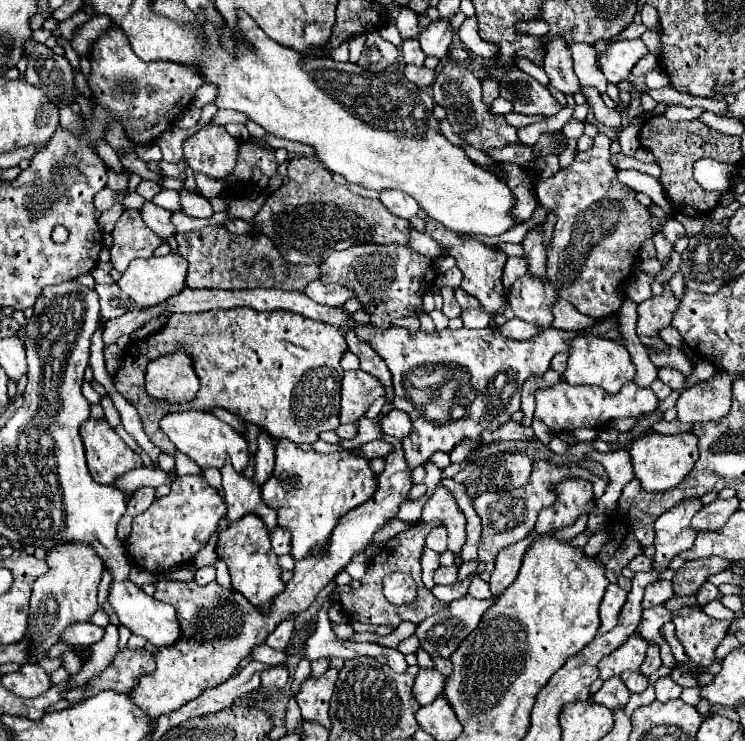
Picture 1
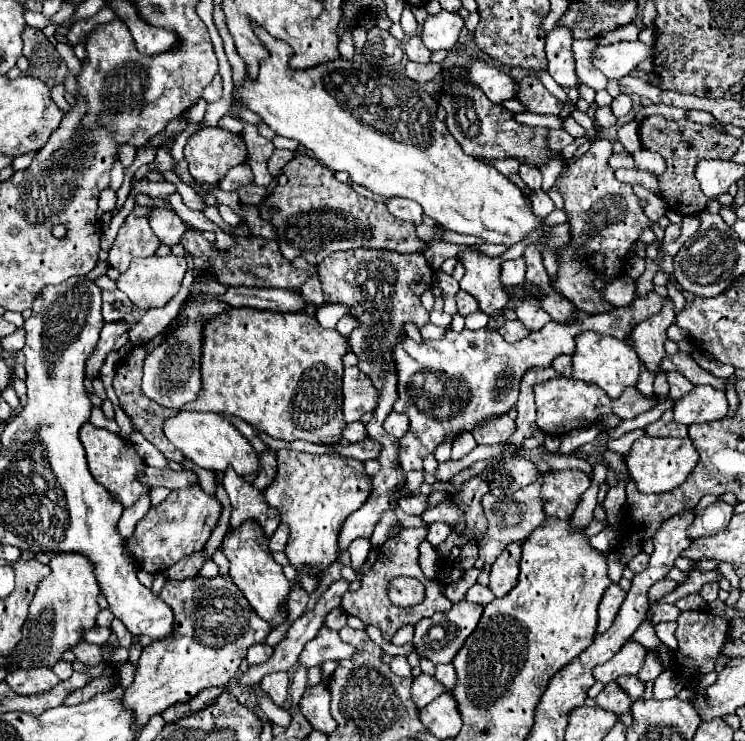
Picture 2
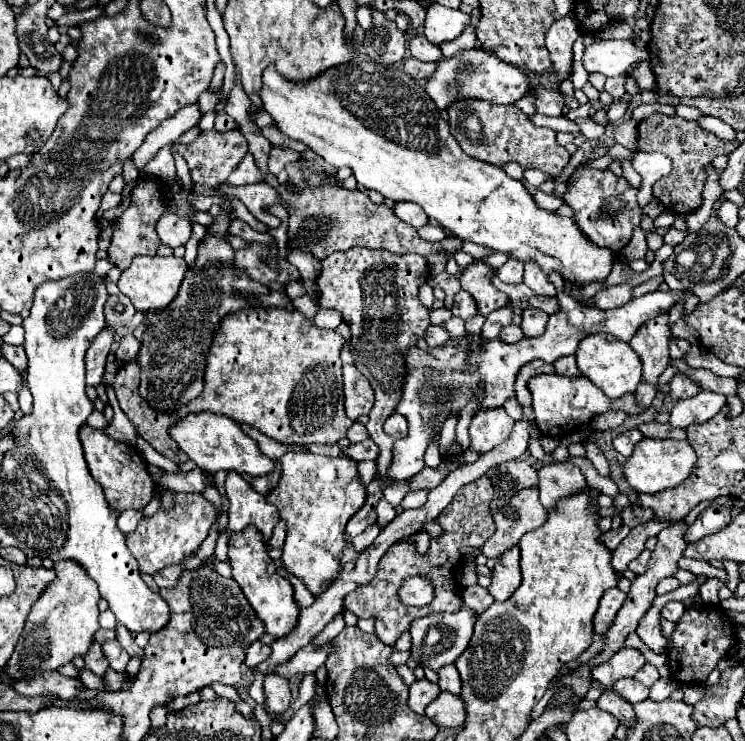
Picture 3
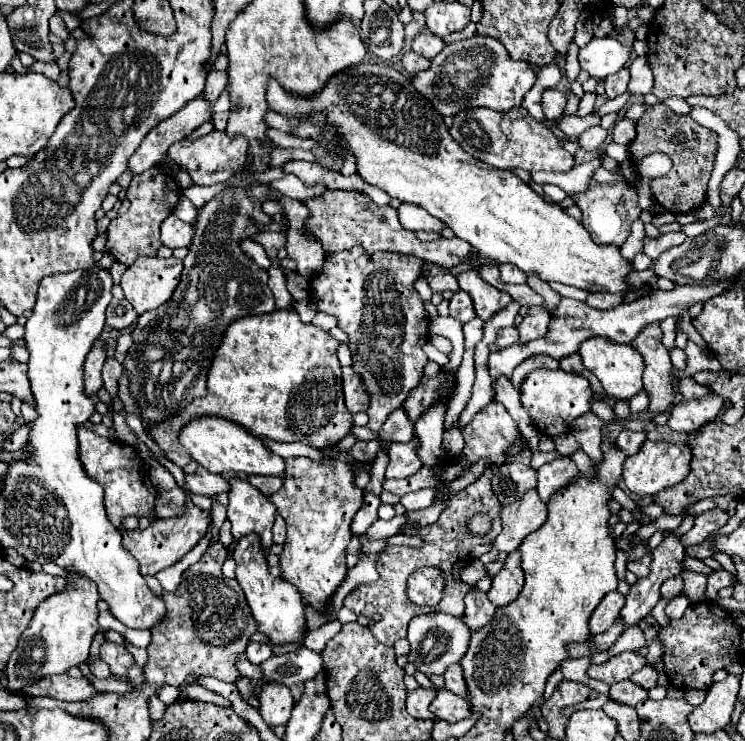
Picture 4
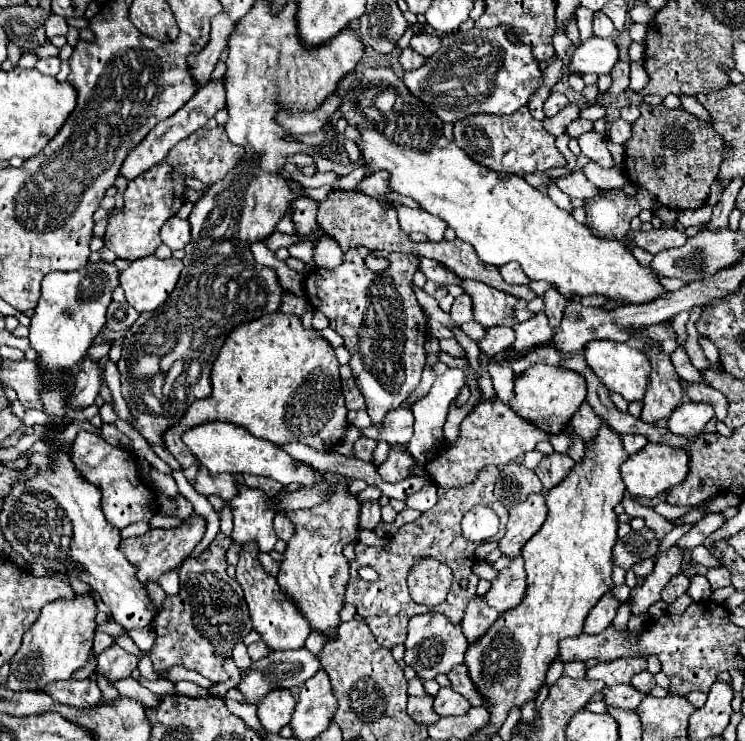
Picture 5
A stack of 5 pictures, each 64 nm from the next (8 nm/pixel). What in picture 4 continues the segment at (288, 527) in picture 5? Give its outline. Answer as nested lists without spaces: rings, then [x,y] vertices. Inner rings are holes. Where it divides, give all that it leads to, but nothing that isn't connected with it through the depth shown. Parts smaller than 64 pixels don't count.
[[[276,516],[272,532],[274,532],[274,542],[284,544],[284,540],[286,540],[286,520],[282,516]]]

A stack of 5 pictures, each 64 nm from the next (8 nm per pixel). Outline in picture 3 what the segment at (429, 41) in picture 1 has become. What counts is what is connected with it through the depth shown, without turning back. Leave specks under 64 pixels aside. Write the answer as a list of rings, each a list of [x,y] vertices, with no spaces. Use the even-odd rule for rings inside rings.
[[[430,4],[426,10],[424,36],[434,44],[442,44],[446,40],[458,38],[468,24],[470,24],[470,14],[458,8]]]

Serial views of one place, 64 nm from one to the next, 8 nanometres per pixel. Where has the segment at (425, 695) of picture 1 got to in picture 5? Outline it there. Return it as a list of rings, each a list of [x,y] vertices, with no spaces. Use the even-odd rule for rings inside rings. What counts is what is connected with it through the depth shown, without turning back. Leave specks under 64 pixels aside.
[[[424,696],[424,698],[408,698],[408,714],[418,722],[418,724],[434,724],[440,716],[434,712],[432,708],[432,696]]]

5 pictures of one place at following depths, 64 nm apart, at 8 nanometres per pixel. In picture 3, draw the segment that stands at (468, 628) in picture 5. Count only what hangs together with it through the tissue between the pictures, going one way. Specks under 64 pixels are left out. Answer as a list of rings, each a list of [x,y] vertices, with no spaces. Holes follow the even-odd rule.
[[[468,586],[468,588],[464,588],[464,592],[462,592],[462,600],[464,600],[464,604],[466,604],[466,608],[470,608],[472,612],[474,612],[474,616],[476,618],[480,618],[490,606],[492,606],[492,596],[488,594],[488,590],[486,588],[482,588],[482,586]]]

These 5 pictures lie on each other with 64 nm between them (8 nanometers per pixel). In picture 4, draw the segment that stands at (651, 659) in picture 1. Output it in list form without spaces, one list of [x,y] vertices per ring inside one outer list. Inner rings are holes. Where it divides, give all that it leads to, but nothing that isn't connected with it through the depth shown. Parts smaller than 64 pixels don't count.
[[[646,666],[646,668],[642,668],[640,672],[636,672],[636,674],[634,674],[630,680],[632,680],[634,684],[642,686],[644,690],[650,690],[650,688],[654,688],[654,686],[656,686],[656,676],[658,676],[656,668]]]

